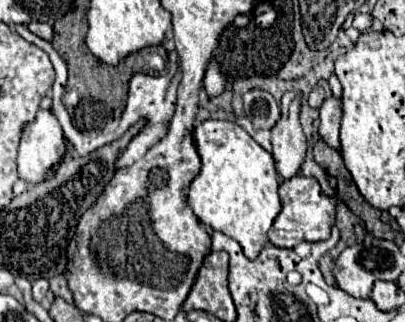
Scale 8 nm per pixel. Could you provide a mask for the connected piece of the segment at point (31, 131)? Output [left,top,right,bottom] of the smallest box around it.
[18,109,66,183]

